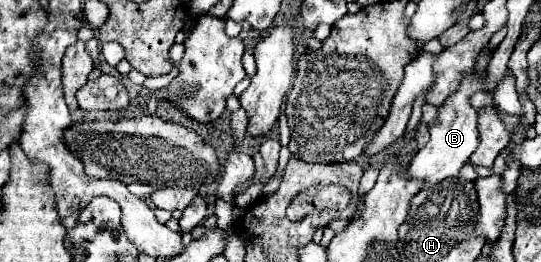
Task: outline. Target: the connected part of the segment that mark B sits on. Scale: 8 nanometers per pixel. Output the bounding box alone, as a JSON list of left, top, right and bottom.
[410,65,488,189]

